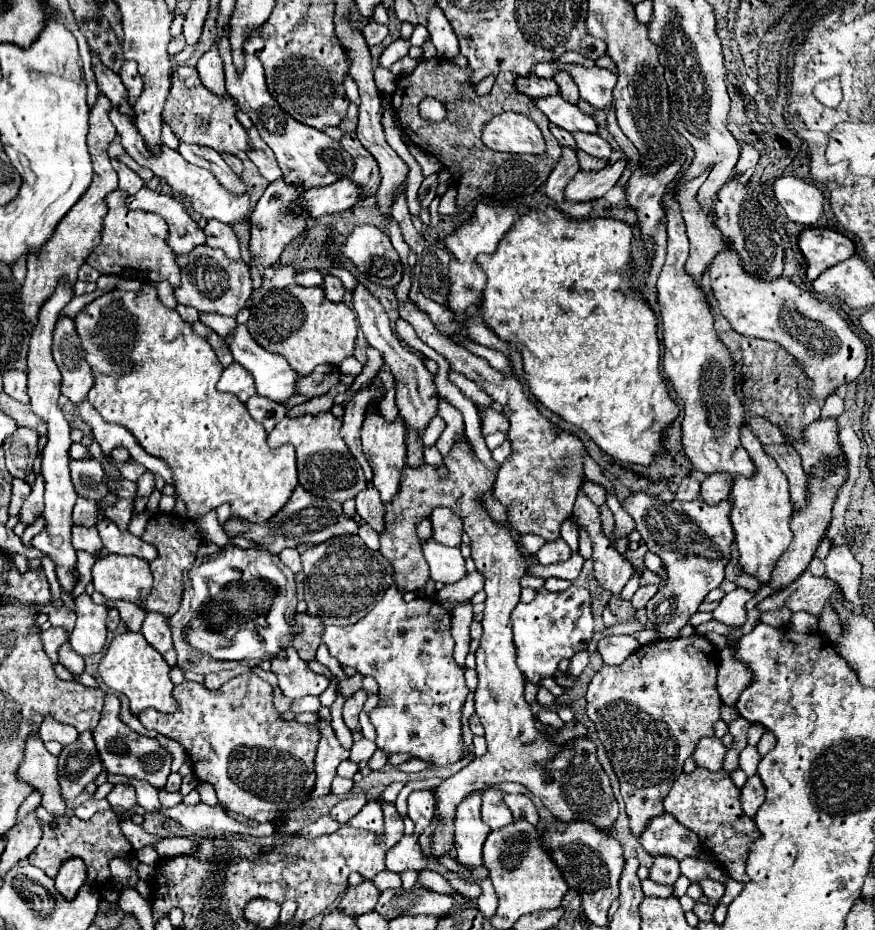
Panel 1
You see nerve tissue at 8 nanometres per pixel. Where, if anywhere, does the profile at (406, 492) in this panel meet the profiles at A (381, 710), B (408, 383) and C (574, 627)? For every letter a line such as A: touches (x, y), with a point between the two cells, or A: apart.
A: touches (400, 587)
B: touches (415, 468)
C: touches (514, 645)

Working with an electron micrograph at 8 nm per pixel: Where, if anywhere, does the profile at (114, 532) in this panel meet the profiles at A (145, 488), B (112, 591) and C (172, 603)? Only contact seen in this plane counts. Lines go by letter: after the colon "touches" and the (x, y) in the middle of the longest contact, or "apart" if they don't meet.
A: apart
B: touches (130, 555)
C: touches (151, 545)

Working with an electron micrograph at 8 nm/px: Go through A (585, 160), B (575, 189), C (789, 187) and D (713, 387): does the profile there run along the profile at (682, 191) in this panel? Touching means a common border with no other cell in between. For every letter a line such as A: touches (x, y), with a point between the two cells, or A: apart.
A: apart
B: apart
C: apart
D: touches (688, 242)

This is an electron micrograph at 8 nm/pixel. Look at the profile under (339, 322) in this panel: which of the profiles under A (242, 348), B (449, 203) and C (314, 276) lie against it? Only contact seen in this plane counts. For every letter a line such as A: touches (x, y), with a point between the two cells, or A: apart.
A: touches (272, 351)
B: apart
C: touches (309, 286)

